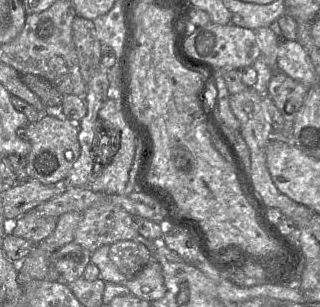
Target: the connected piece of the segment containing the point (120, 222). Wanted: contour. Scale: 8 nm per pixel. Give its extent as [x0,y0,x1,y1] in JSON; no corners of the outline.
[73,205,142,253]

